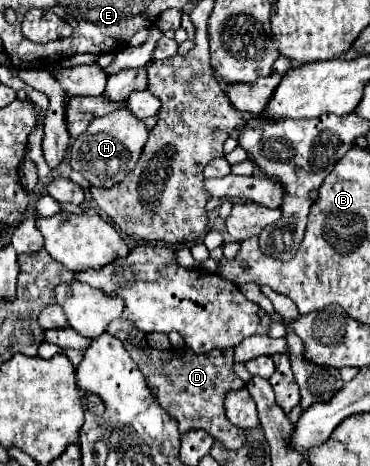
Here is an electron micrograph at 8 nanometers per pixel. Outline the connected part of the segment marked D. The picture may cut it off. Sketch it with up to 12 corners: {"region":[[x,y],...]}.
{"region":[[128,322],[124,344],[180,434],[206,430],[228,450],[246,432],[224,400],[246,384],[232,348],[194,354],[150,348]]}

